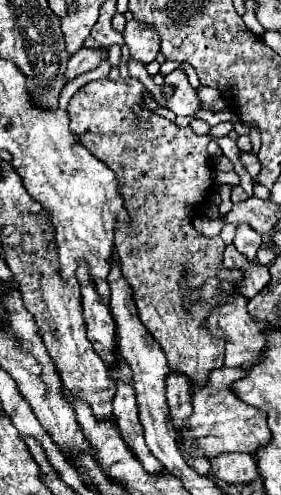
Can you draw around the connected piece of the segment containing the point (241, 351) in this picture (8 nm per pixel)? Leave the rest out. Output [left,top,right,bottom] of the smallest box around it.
[207,296,265,368]

